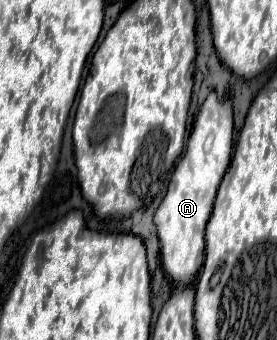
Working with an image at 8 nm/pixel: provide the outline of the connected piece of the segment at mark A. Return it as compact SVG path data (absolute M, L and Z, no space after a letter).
M211 92L193 122L185 152L177 162L167 186L167 194L155 212L157 236L161 242L161 264L165 272L181 286L189 286L191 282L195 282L197 272L203 266L205 224L209 220L221 178L231 162L231 152L233 152L231 100L229 96L219 98L215 92Z

